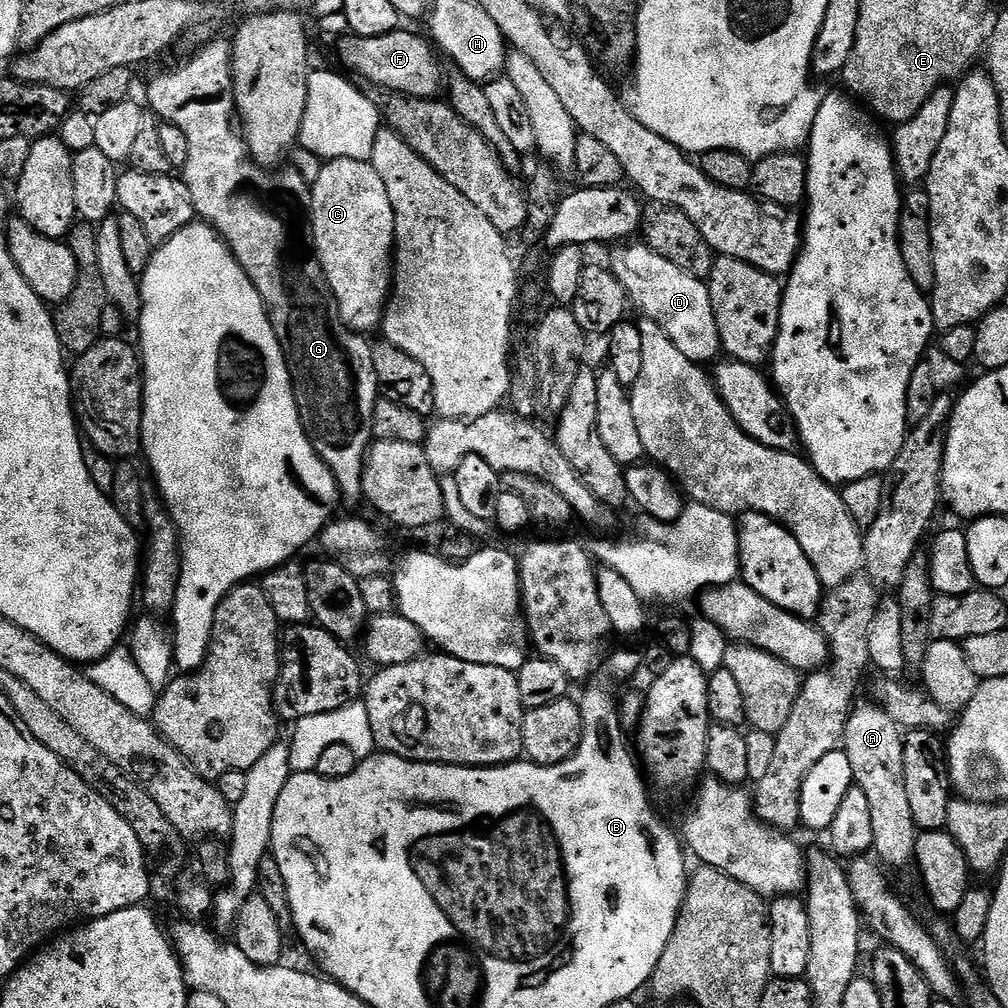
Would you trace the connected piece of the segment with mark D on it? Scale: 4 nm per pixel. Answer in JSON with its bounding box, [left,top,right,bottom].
[610,248,721,362]

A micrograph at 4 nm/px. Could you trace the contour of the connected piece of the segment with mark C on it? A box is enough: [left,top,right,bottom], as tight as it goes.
[310,159,396,334]

